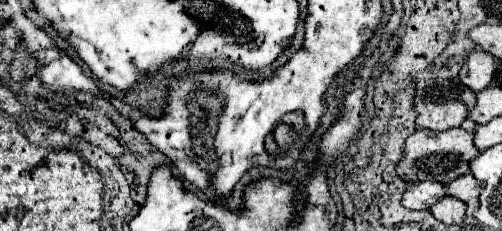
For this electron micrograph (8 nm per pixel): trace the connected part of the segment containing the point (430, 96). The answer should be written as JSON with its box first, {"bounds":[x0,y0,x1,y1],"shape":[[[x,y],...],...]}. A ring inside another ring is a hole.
{"bounds":[413,80,475,130],"shape":[[[417,80],[413,108],[417,112],[415,124],[429,130],[449,130],[461,126],[467,112],[475,106],[475,92],[453,80]]]}

